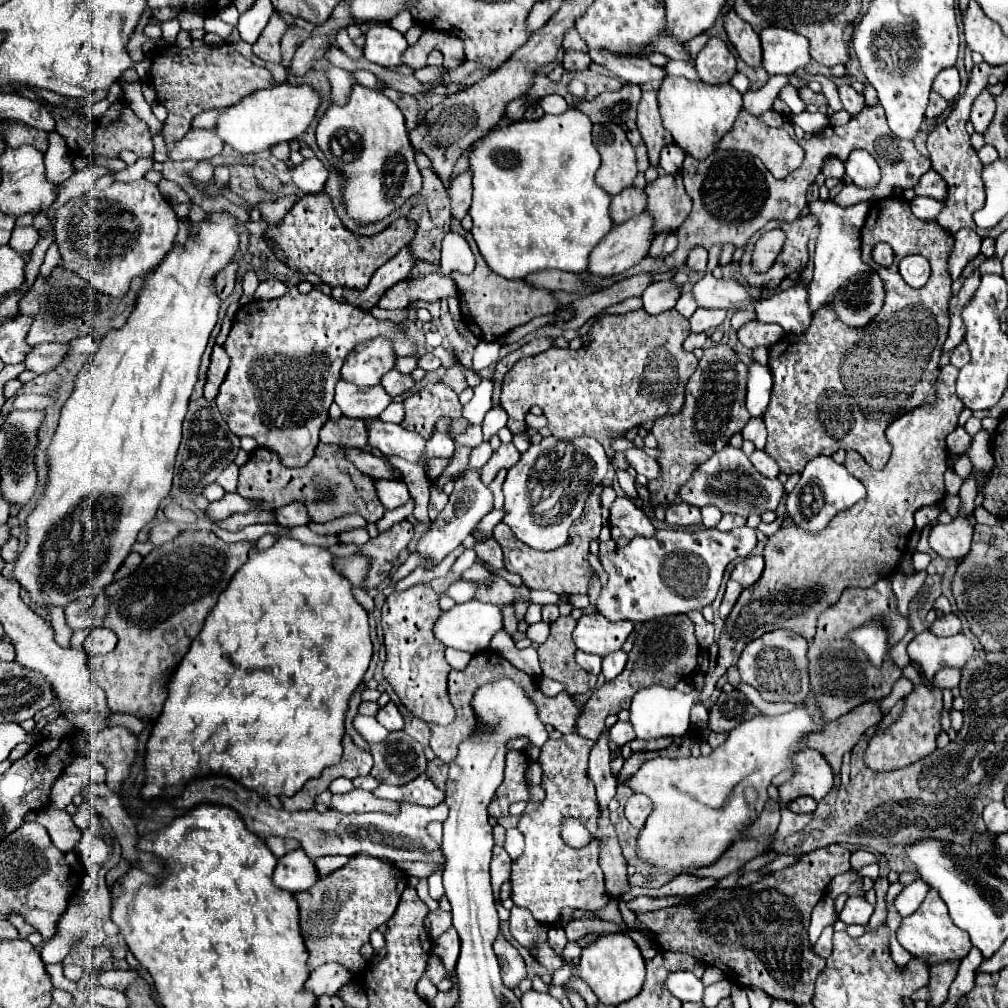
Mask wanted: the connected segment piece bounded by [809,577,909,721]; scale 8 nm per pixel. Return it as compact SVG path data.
M883 577L881 581L877 581L867 589L857 589L857 587L845 589L841 599L831 609L821 613L817 621L817 633L813 643L809 645L809 675L811 675L811 689L815 691L817 701L821 701L819 705L823 709L823 717L829 721L845 715L855 705L861 705L869 699L877 699L877 701L885 699L891 693L895 681L903 677L903 669L899 669L889 655L885 657L883 667L875 669L873 665L867 663L861 651L851 649L851 645L845 643L847 631L863 625L869 619L887 621L891 645L901 641L909 631L909 623L905 621L905 617L897 613L897 601L891 591L891 581L887 577Z

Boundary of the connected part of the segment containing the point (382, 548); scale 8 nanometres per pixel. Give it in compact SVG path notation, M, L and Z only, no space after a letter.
M401 521L361 547L361 555L371 557L371 569L365 581L365 589L373 589L383 583L399 551L409 545L411 537L413 537L413 525L409 521Z

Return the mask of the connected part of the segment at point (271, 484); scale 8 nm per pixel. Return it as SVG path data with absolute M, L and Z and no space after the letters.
M325 443L317 445L315 455L307 465L295 469L287 469L285 465L281 465L277 453L263 447L255 449L249 461L239 469L237 493L243 497L261 499L265 503L263 509L269 511L293 501L301 501L305 503L307 513L315 523L327 523L347 513L361 513L369 523L377 523L385 513L385 507L377 497L373 477L361 473L353 463L349 463L337 445Z

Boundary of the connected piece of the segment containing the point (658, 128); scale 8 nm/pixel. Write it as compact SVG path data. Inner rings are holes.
M643 91L641 103L637 107L637 129L639 129L639 133L647 145L651 165L657 165L661 147L669 145L673 141L671 133L661 125L657 91Z

